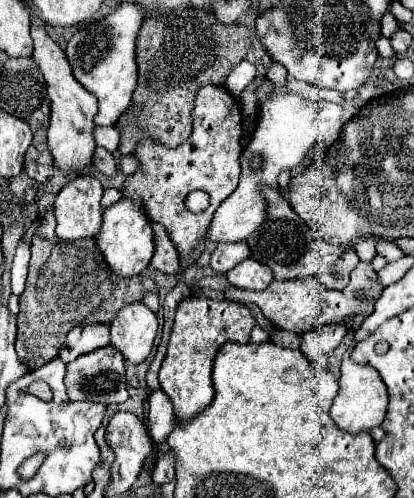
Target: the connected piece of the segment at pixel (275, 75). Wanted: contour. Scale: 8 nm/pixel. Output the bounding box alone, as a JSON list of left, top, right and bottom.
[268,62,286,84]

